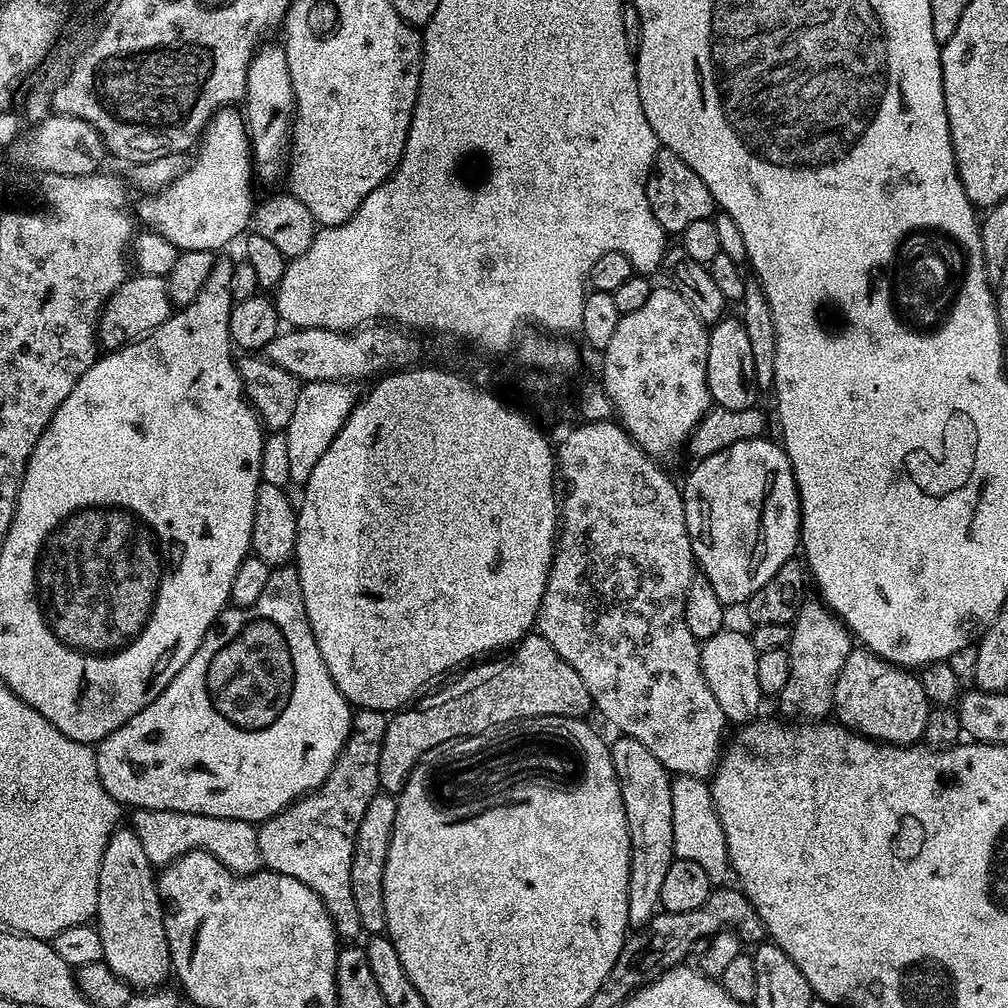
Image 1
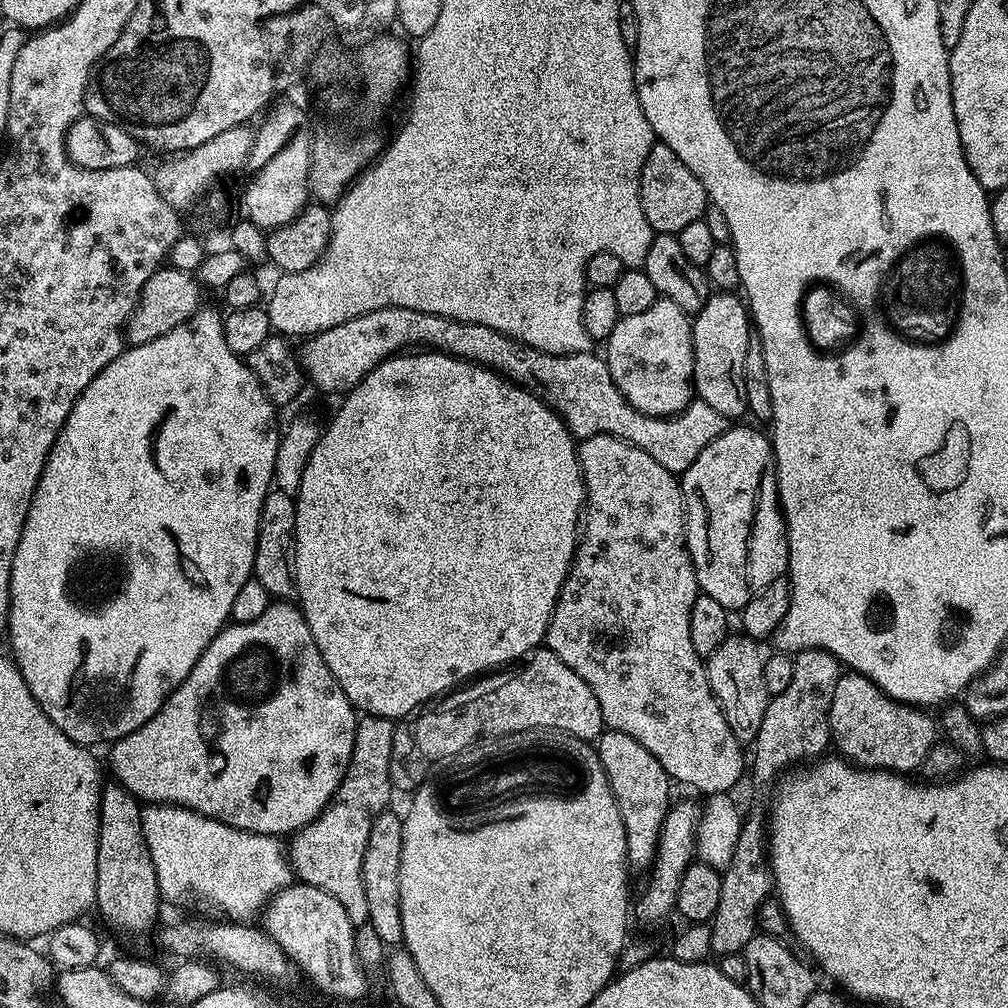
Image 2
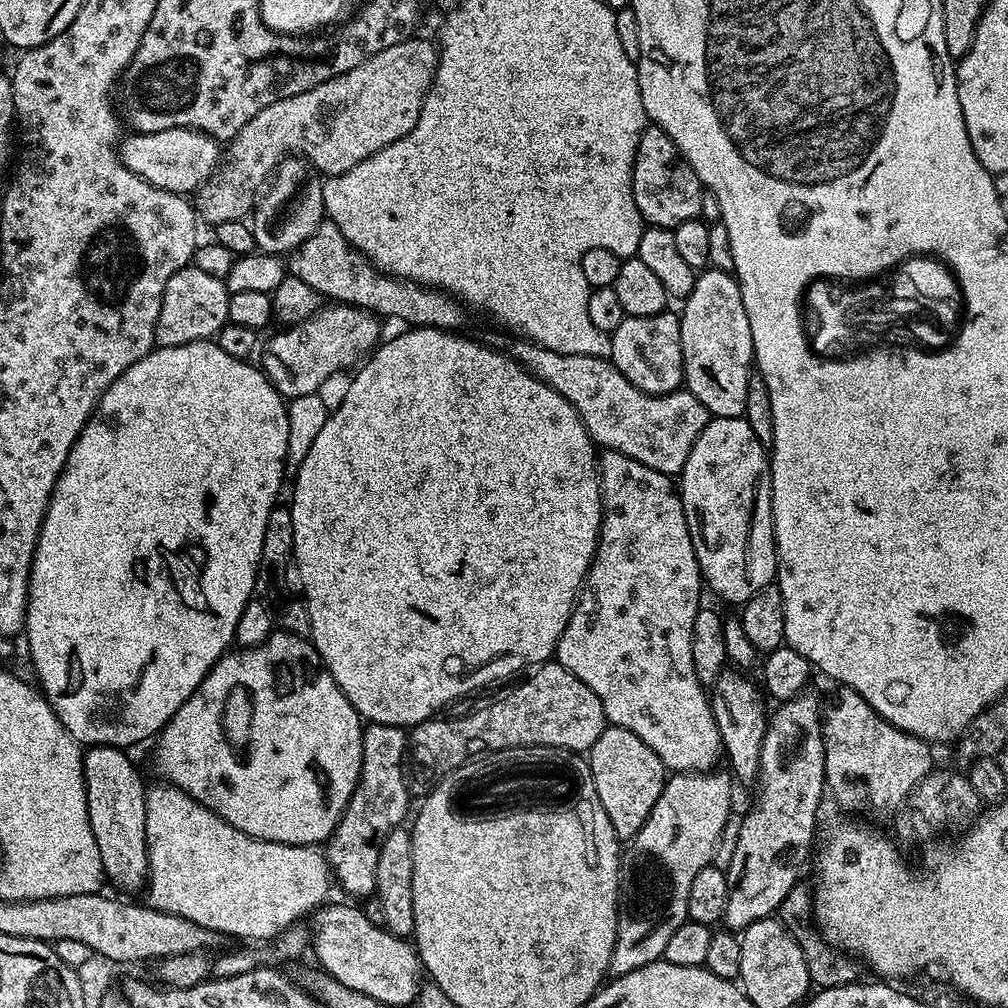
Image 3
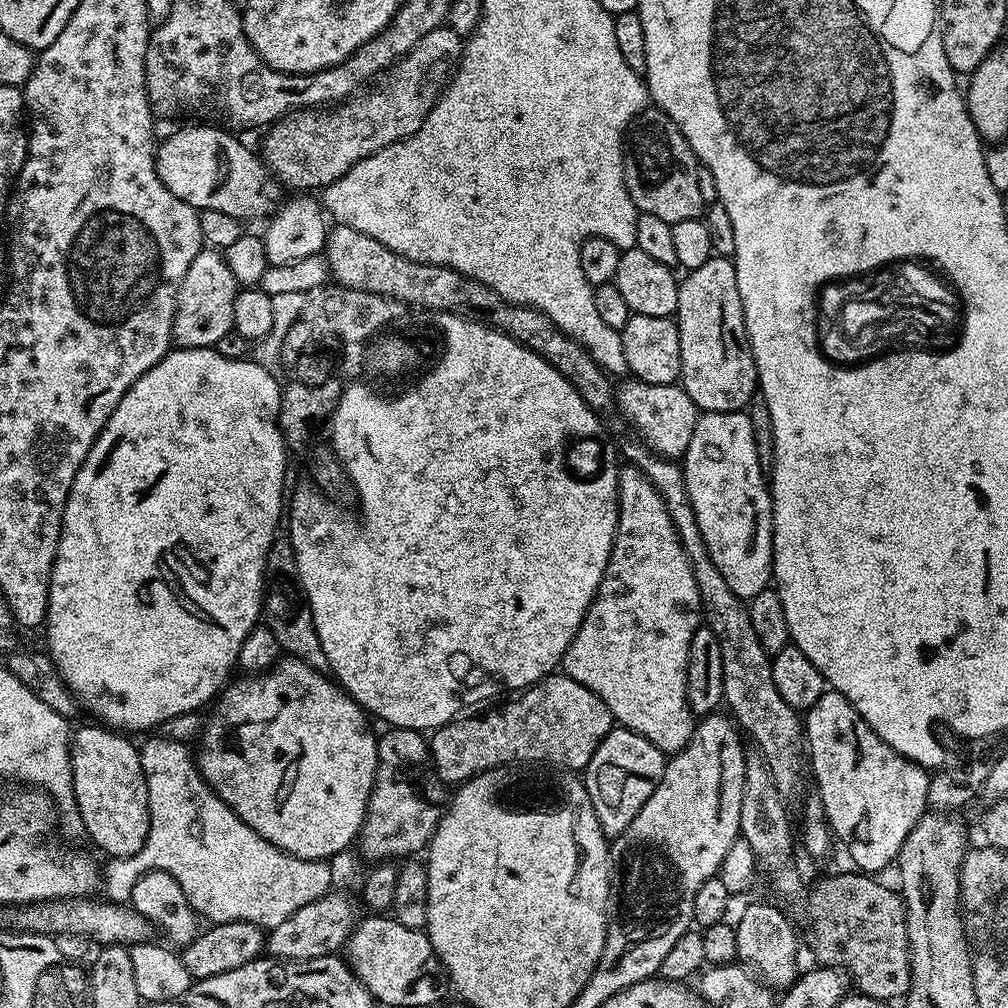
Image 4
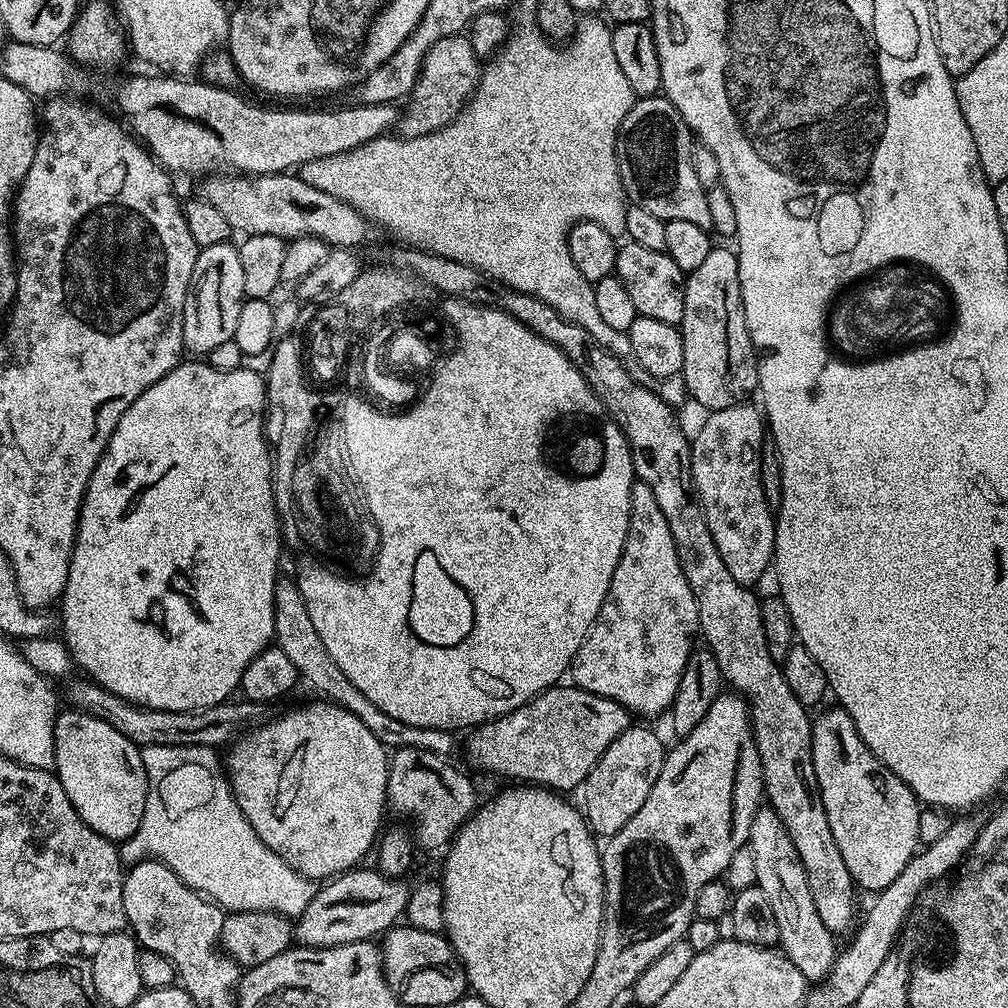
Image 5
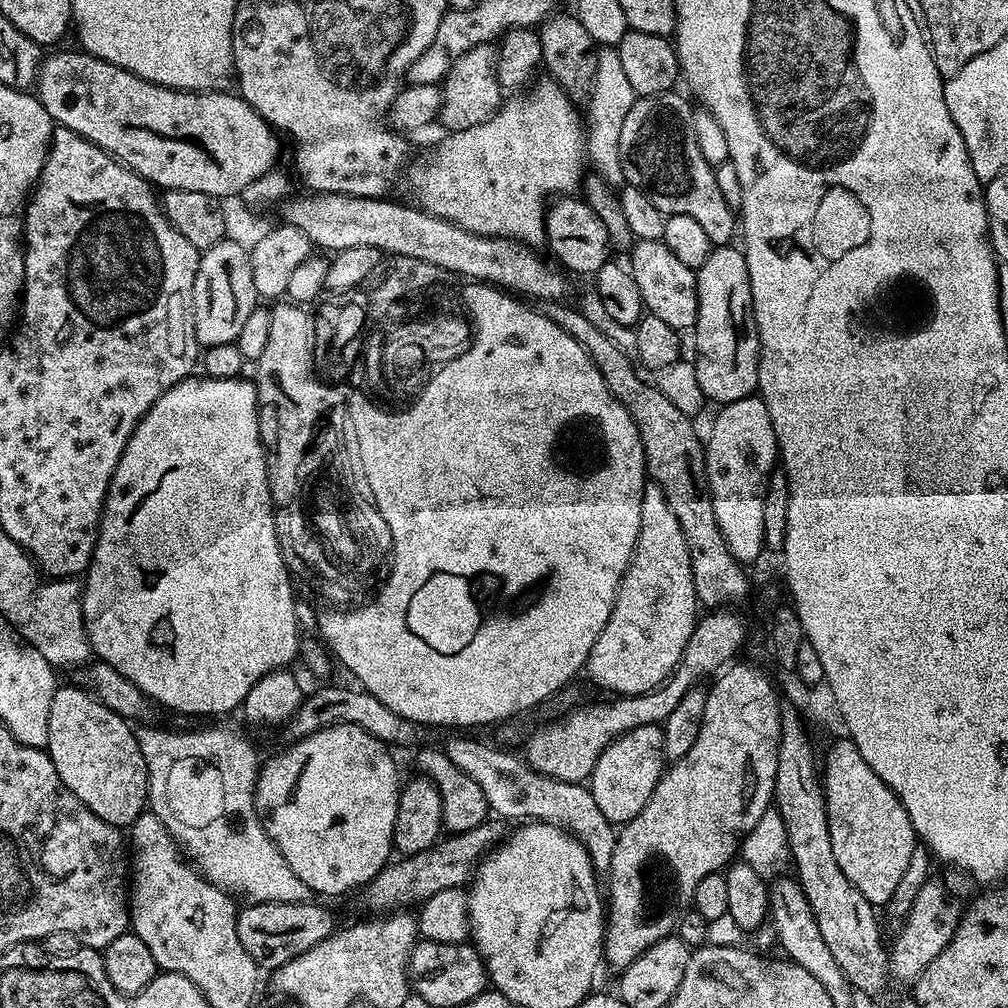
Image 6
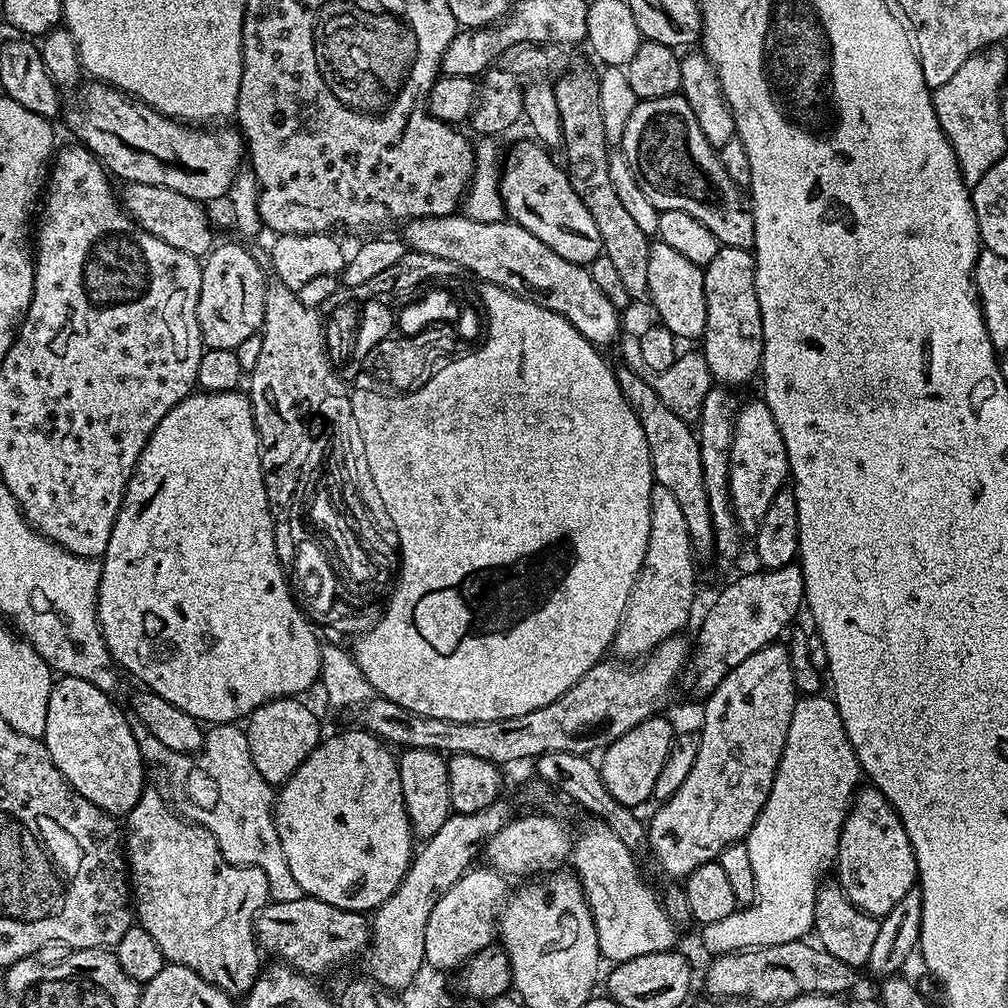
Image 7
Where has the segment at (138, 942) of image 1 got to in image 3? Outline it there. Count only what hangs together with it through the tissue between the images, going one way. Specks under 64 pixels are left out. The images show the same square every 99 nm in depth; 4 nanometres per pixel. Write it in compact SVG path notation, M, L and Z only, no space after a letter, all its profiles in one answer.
M92 746L84 752L84 781L90 810L90 826L98 842L105 877L120 888L136 892L148 875L146 842L146 783L122 748Z

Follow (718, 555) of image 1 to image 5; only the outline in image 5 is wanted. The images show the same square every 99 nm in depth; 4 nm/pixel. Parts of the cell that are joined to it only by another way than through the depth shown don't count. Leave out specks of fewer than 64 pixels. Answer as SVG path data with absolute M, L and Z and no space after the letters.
M752 402L743 404L735 404L734 406L726 406L718 408L707 413L708 416L704 420L704 425L696 432L696 437L691 437L690 443L692 446L692 485L696 487L696 494L700 497L700 505L704 508L704 517L710 526L710 534L714 534L714 546L718 546L718 554L722 554L722 562L726 562L726 570L730 570L731 576L738 583L745 586L756 586L756 583L764 576L764 571L769 571L770 565L774 560L776 550L776 526L774 523L773 509L768 507L764 491L762 490L762 482L760 481L760 447L766 439L766 420L762 415L761 409L752 405Z

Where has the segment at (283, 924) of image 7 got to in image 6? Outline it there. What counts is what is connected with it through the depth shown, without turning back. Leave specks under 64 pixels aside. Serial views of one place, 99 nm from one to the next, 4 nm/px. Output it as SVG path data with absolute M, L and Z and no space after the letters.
M266 902L265 904L249 903L248 908L241 907L236 914L238 922L238 942L246 949L246 954L254 958L261 969L275 970L286 962L306 954L318 942L332 935L334 925L332 916L317 902Z

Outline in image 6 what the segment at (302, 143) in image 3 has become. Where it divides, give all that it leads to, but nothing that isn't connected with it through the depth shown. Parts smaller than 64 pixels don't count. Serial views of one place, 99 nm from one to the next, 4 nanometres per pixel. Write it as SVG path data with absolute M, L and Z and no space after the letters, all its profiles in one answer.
M479 44L453 62L451 70L442 81L440 94L438 124L445 128L445 133L470 130L470 126L486 122L500 109L502 87L496 76L497 63L498 52L492 44Z

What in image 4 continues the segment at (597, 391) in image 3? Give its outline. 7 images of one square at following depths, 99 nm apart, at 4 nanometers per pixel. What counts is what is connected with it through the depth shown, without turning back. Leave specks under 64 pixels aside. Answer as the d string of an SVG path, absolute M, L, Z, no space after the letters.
M624 378L615 389L614 404L636 427L635 435L656 455L679 461L686 454L686 446L690 446L690 438L694 438L698 409L679 383L647 384L635 378Z

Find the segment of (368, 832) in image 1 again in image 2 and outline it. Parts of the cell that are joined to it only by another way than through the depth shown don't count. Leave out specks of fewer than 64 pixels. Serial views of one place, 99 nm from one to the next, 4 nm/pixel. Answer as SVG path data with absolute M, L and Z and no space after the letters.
M385 810L374 818L374 826L370 826L370 842L366 842L366 858L362 858L362 886L366 888L366 910L368 911L368 923L378 933L378 938L386 946L396 946L404 939L402 934L402 910L398 898L398 870L402 862L402 826L403 819L395 816L392 810Z

